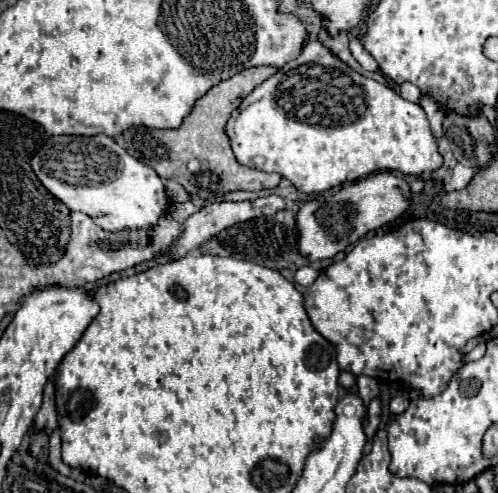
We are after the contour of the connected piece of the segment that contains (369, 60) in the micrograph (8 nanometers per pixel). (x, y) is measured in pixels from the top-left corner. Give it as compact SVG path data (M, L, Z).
M350 39L350 51L352 57L366 69L366 71L378 71L378 63L374 61L374 57L362 47L362 43L358 39Z

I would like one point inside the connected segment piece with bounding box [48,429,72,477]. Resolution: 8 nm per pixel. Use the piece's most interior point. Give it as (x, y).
(54, 459)

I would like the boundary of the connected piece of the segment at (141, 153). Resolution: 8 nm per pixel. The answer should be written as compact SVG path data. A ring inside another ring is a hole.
M262 65L244 69L234 77L220 81L196 101L194 109L190 111L190 115L184 117L178 129L148 129L148 127L126 129L122 133L124 149L132 157L150 165L162 179L178 181L180 185L186 187L188 193L192 193L192 197L202 197L206 203L220 201L222 195L228 191L274 189L282 177L278 173L264 173L240 165L224 133L224 121L228 121L228 113L238 109L240 101L272 73L276 73L276 67Z

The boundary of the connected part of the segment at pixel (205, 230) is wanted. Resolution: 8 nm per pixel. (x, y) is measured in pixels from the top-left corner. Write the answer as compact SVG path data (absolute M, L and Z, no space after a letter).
M266 195L266 197L260 197L260 199L254 199L254 201L240 201L240 203L212 203L212 205L206 205L202 207L198 213L190 215L186 221L184 221L184 233L180 235L180 239L174 243L174 247L168 251L168 259L178 259L178 257L184 257L188 251L194 251L198 249L200 245L204 245L210 237L218 235L220 231L236 225L236 223L244 223L244 221L250 221L254 217L260 217L260 215L272 215L276 211L284 209L284 199L280 195Z

